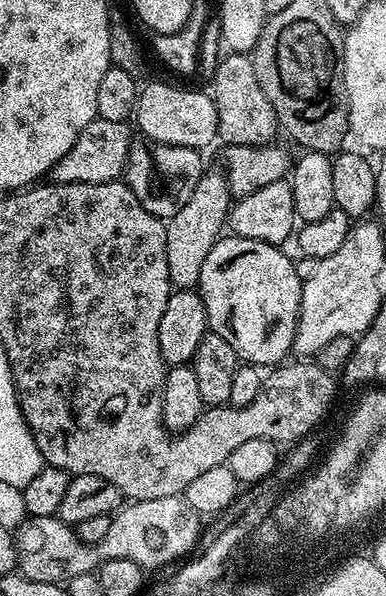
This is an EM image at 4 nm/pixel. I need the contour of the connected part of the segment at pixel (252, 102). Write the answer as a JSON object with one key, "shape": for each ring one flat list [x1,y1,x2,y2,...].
{"shape":[[248,54,223,55,211,77,209,96,217,107,217,137,220,142,224,141,224,146,269,145,276,140,275,132,278,134,281,126,273,111,273,103,269,103,265,91,261,91,261,83,257,83,255,62]]}

